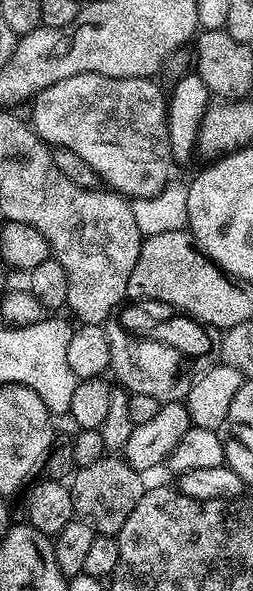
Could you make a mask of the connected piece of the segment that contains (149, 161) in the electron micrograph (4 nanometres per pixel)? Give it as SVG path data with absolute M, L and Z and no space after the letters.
M75 74L75 78L63 78L63 82L55 82L53 86L47 86L38 92L31 101L33 107L33 120L31 119L31 127L44 143L53 148L66 148L67 150L75 150L75 154L79 154L79 158L83 158L83 162L87 162L87 166L91 166L91 170L95 170L100 174L102 181L112 191L126 197L150 197L159 194L171 180L169 168L171 169L171 157L169 154L169 139L167 138L167 96L157 85L158 81L153 78L140 80L139 78L107 78L103 74Z

